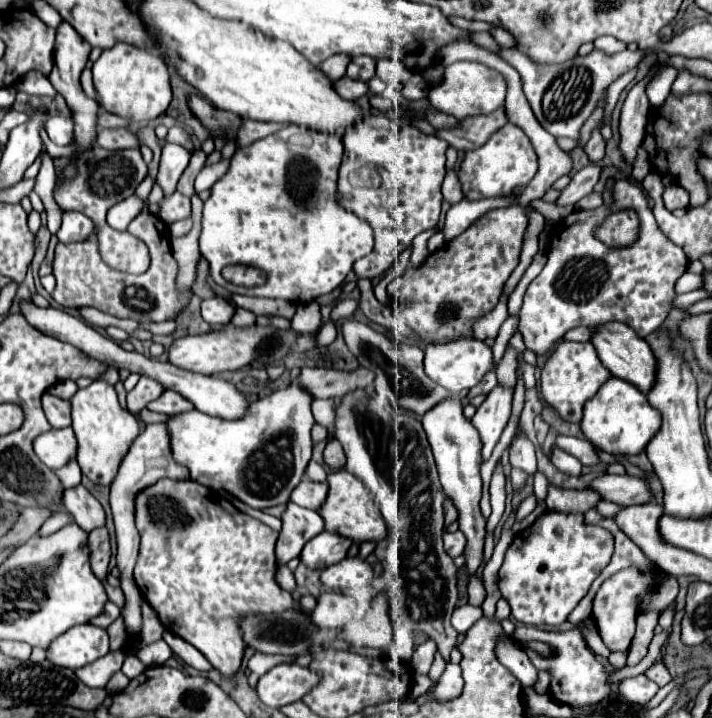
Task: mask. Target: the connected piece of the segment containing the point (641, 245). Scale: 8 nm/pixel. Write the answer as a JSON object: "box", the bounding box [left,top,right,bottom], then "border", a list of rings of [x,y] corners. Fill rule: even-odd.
{"box":[519,180,687,356],"border":[[[631,180],[615,182],[611,204],[573,212],[549,234],[547,264],[529,284],[519,310],[519,332],[529,350],[543,356],[549,354],[555,342],[575,326],[597,328],[617,320],[645,338],[663,324],[677,296],[675,282],[687,270],[687,256],[663,236],[649,208],[645,190],[639,184]],[[625,208],[635,208],[641,218],[639,238],[629,248],[609,248],[593,236],[595,228],[605,216]]]}

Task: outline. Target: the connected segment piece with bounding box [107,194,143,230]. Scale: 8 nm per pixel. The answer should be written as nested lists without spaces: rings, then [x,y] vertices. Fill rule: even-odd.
[[[133,194],[133,196],[129,196],[123,202],[113,206],[113,216],[111,216],[111,210],[109,210],[107,222],[117,230],[127,230],[127,224],[137,216],[137,210],[143,210],[141,208],[141,198]]]

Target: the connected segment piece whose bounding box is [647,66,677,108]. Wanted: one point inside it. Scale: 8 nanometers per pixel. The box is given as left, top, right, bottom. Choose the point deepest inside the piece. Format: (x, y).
(658, 90)

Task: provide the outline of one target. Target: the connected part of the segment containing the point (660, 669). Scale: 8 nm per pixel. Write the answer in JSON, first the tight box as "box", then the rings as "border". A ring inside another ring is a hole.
{"box":[645,662,671,688],"border":[[[655,662],[655,664],[645,672],[645,676],[647,676],[649,680],[653,680],[659,688],[663,688],[665,684],[671,682],[671,674],[667,672],[667,668],[665,668],[663,662]]]}

